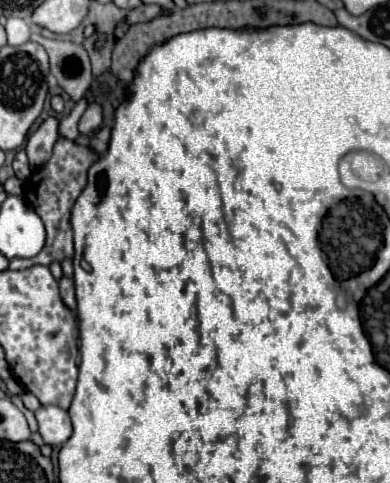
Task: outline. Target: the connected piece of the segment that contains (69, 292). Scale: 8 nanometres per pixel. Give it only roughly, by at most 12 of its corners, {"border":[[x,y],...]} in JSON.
{"border":[[63,277],[61,299],[75,313],[75,285],[73,279]]}

